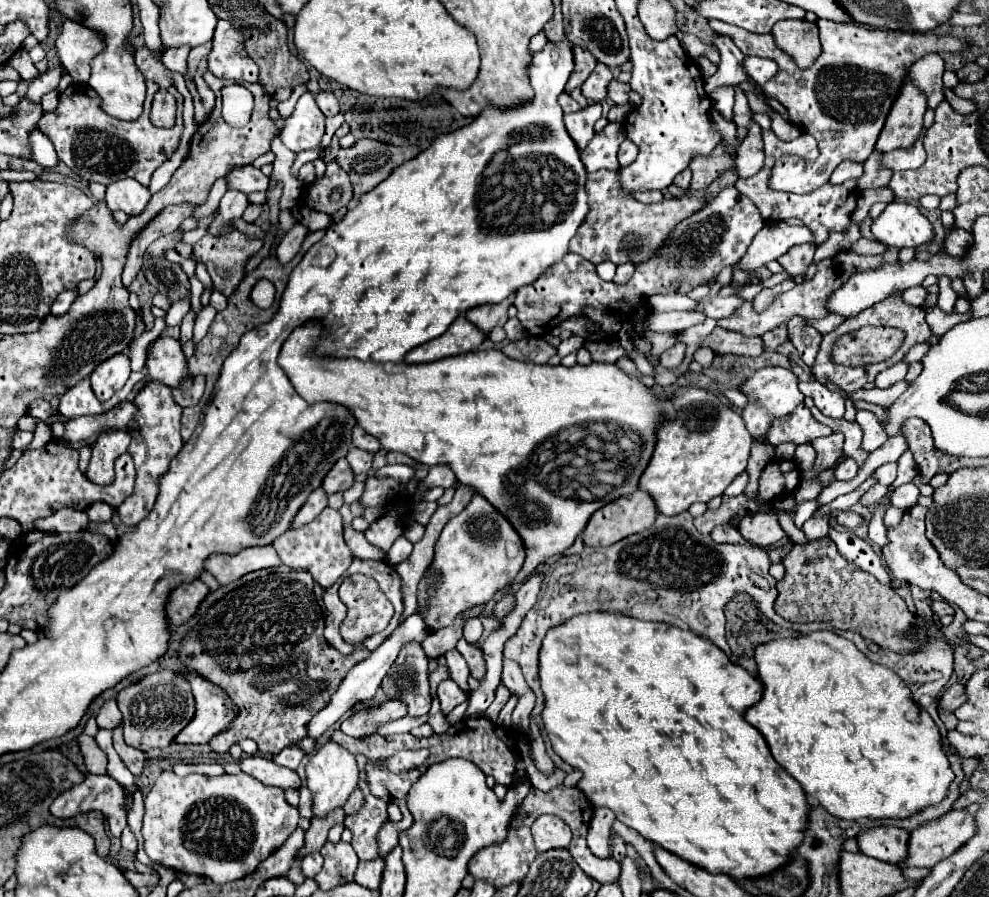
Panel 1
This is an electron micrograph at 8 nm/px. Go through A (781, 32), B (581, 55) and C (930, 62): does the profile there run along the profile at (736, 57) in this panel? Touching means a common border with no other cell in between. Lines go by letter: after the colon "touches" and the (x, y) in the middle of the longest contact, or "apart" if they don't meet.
A: apart
B: apart
C: apart

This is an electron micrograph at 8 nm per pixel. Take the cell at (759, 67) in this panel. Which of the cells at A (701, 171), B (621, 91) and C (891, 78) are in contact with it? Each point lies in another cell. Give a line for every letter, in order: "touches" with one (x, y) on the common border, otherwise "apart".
A: apart
B: apart
C: touches (769, 59)

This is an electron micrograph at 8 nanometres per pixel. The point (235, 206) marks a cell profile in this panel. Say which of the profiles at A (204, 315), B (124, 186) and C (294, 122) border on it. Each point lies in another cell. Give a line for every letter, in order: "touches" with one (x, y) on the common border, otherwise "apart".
A: apart
B: apart
C: apart

